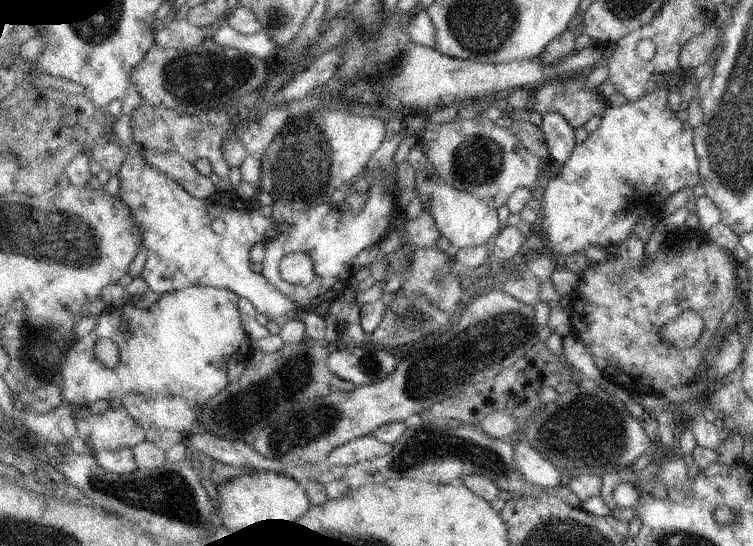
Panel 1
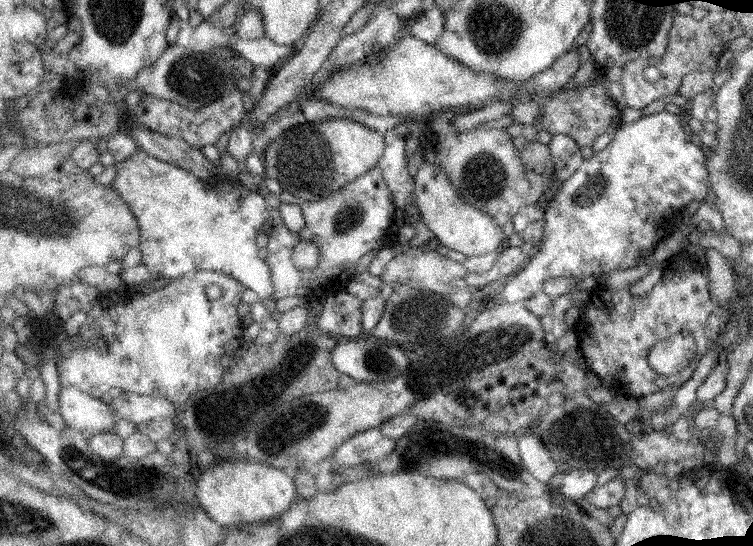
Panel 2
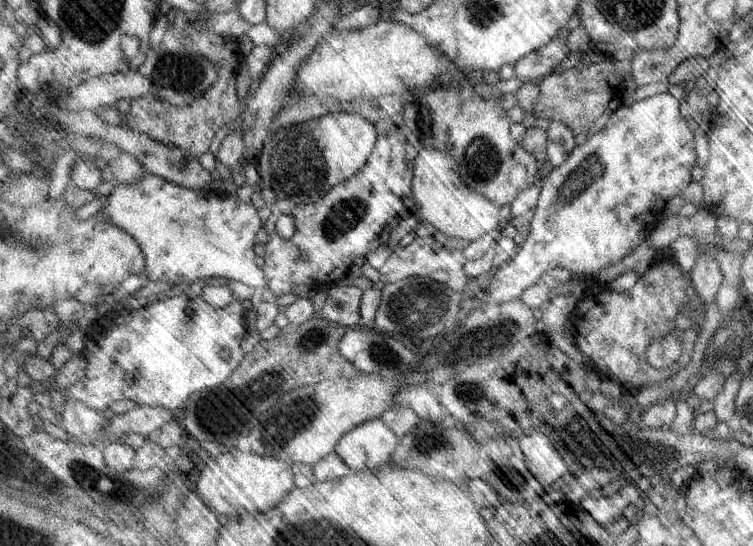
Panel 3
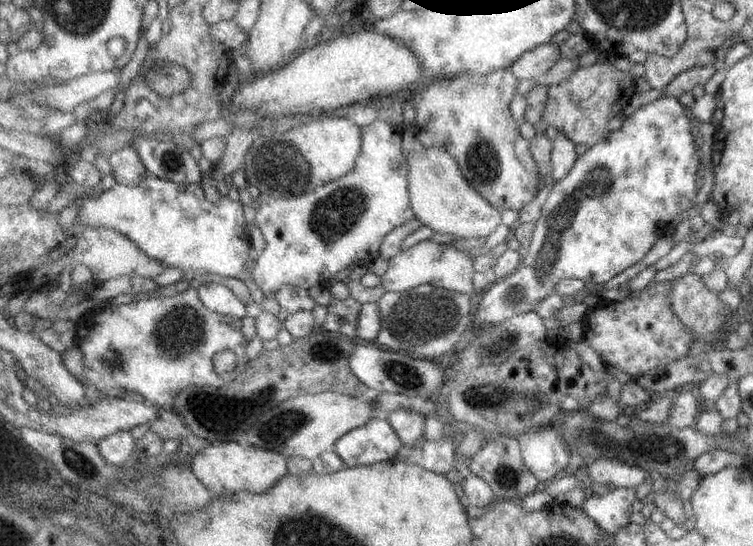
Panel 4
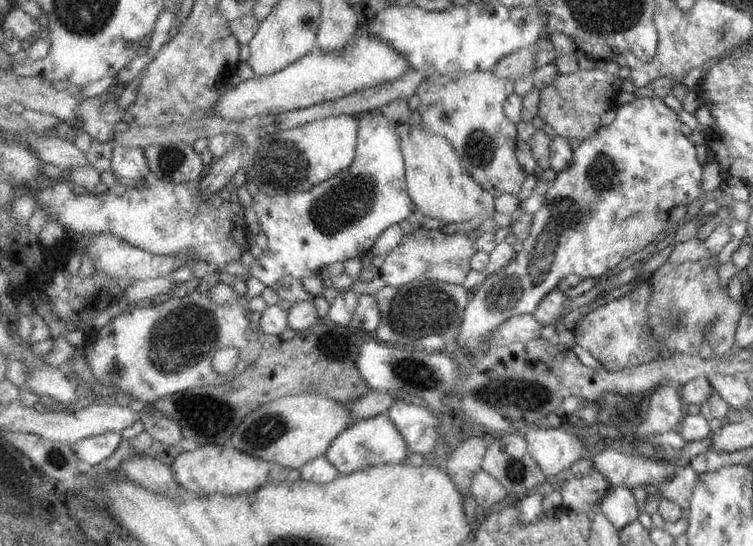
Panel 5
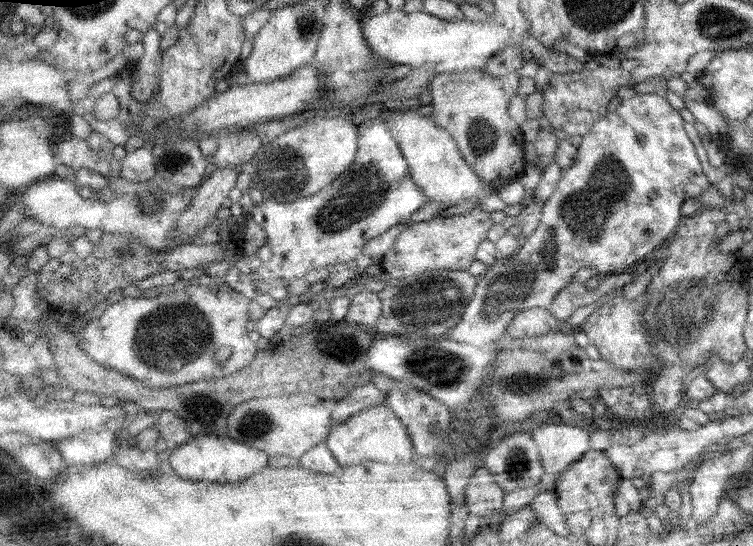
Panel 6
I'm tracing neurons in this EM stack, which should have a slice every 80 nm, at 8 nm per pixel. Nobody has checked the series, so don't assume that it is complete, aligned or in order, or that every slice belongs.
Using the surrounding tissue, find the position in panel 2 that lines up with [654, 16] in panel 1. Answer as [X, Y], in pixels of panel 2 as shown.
[659, 43]

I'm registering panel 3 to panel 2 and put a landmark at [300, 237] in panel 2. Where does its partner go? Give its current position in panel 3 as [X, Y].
[296, 241]

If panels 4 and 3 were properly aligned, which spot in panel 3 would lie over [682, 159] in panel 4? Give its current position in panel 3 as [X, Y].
[678, 148]

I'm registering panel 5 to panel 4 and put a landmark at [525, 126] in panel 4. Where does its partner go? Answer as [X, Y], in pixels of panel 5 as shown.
[519, 123]

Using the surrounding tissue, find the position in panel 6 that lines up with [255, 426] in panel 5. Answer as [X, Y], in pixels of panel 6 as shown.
[254, 421]

